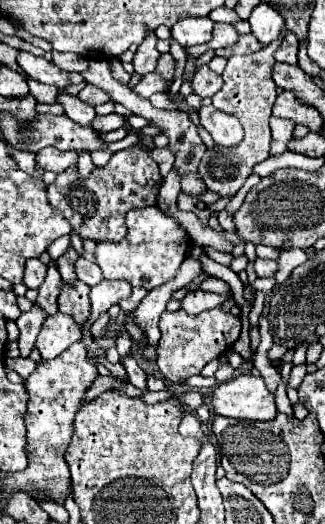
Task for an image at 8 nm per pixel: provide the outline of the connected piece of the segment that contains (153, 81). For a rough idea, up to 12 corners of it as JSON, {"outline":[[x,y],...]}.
{"outline":[[145,74],[133,92],[149,98],[167,90],[167,80],[159,74]]}

